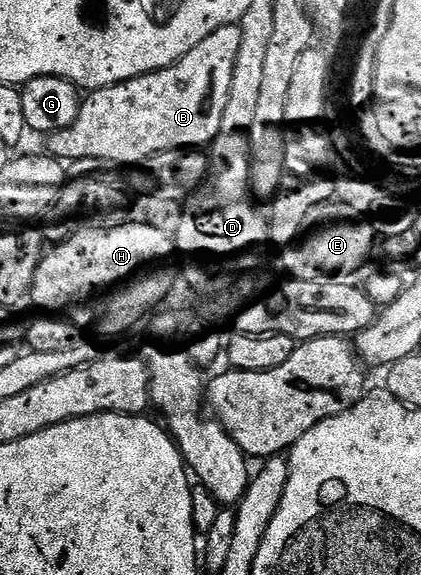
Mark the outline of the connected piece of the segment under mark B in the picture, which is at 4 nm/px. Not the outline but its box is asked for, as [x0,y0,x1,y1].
[47,25,242,164]

